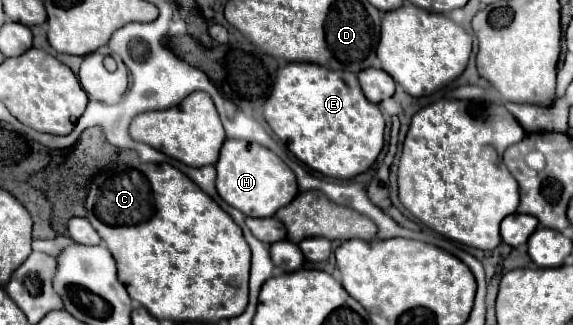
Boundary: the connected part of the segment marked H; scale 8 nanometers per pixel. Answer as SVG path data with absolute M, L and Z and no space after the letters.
M226 139L216 161L218 195L248 217L272 217L282 205L288 205L298 195L296 177L290 167L270 149L258 143Z

